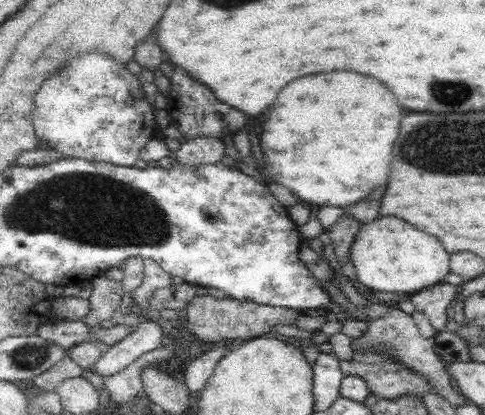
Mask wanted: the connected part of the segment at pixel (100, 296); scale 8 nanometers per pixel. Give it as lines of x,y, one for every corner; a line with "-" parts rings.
104,276
94,279
92,283
93,292
89,297
91,310
82,320
92,327
97,327
103,320
110,320
110,315
120,305
124,288
122,288
122,282
110,281

